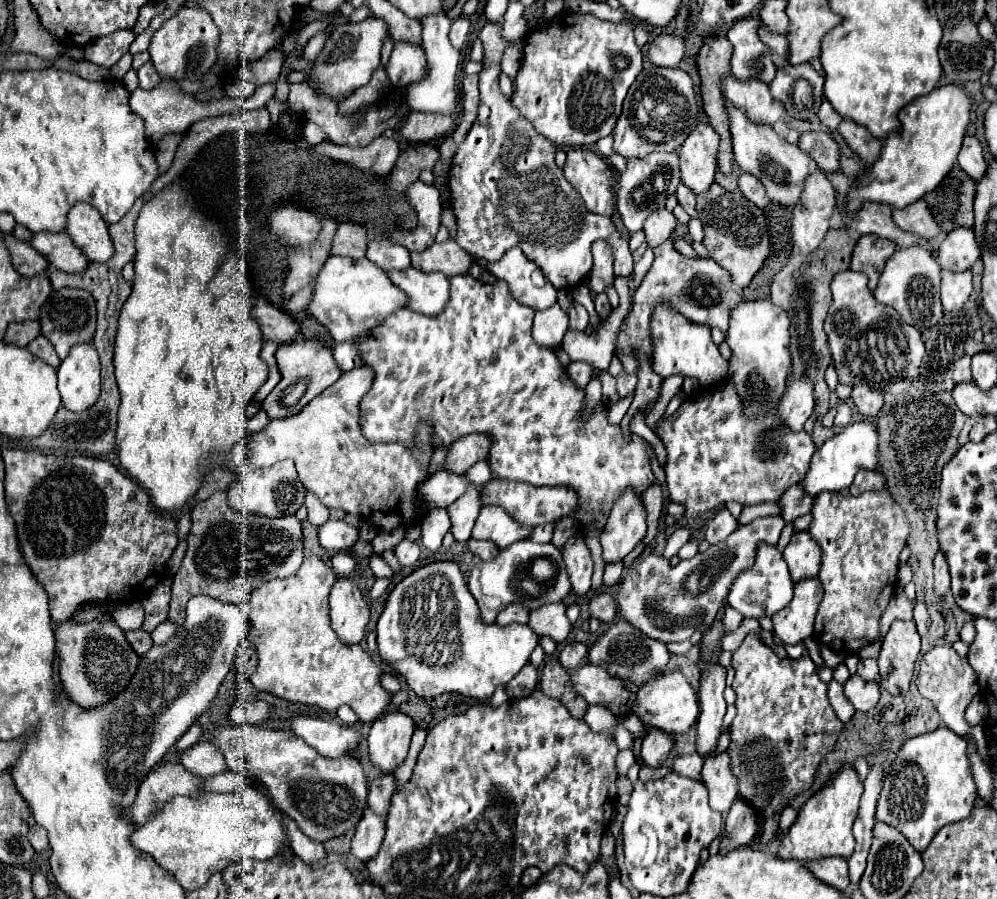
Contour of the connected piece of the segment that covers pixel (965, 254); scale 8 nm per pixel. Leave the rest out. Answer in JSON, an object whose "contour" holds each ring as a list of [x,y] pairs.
{"contour":[[[956,228],[938,248],[938,264],[950,272],[962,272],[972,268],[980,258],[980,244],[976,240],[974,228]]]}

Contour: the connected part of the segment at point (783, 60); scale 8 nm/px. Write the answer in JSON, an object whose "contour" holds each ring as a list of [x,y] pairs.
{"contour":[[[762,24],[758,26],[758,36],[760,40],[770,48],[770,54],[772,54],[772,60],[776,66],[788,66],[788,56],[786,56],[786,38],[782,34],[776,34],[776,32],[770,32],[766,30]]]}

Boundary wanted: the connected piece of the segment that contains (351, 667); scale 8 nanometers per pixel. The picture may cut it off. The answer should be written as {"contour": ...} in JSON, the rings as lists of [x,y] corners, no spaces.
{"contour":[[[306,556],[294,576],[272,580],[252,592],[250,642],[254,642],[258,650],[258,668],[252,674],[252,684],[260,692],[268,692],[288,702],[318,706],[326,712],[336,712],[342,704],[348,704],[364,722],[374,722],[380,714],[386,712],[390,694],[386,694],[380,686],[382,670],[372,662],[362,644],[344,644],[334,632],[328,612],[328,594],[334,582],[336,574],[330,566],[326,566],[318,556]]]}

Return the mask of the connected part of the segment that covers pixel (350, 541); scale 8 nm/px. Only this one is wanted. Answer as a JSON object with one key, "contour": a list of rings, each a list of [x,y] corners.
{"contour":[[[328,520],[328,524],[318,528],[320,544],[330,552],[350,550],[360,538],[360,530],[356,526],[346,524],[344,520]]]}

